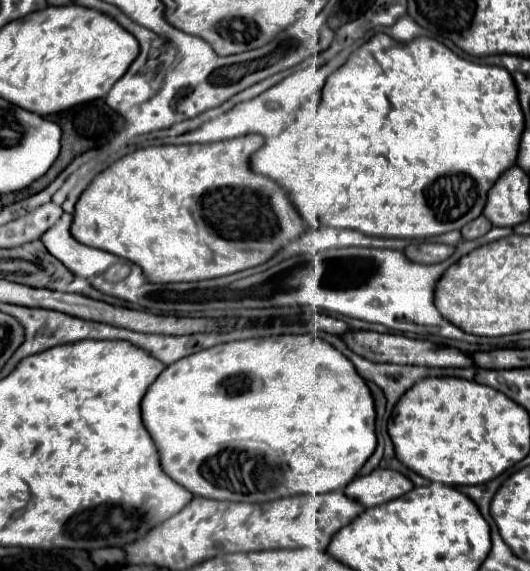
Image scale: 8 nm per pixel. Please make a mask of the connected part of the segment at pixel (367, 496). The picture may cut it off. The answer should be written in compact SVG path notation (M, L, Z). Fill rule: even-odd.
M375 469L369 475L355 477L347 487L347 495L351 499L359 499L365 507L375 507L397 499L413 489L413 483L395 469Z

